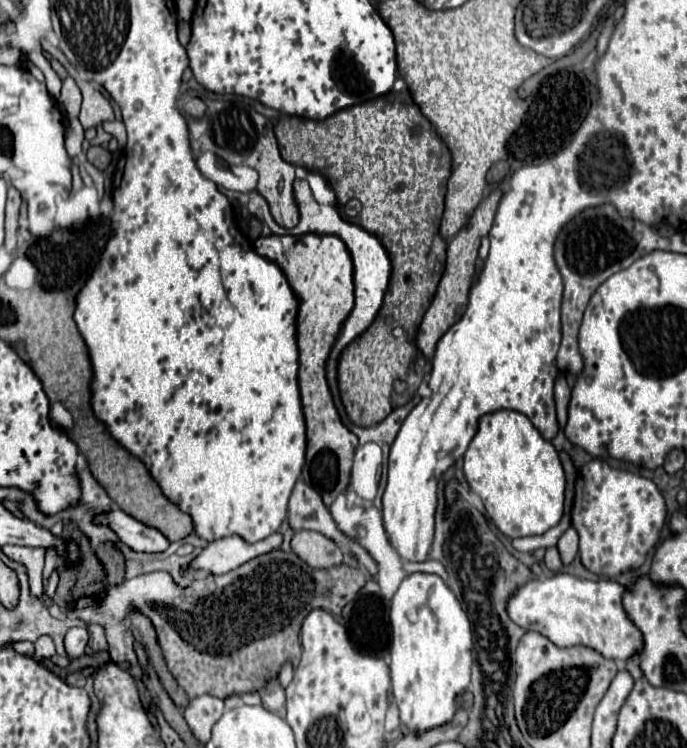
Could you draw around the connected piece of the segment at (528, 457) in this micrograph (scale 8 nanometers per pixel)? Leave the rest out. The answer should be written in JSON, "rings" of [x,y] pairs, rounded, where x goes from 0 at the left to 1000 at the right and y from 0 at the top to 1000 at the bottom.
{"rings":[[[718,549],[697,560],[694,579],[683,592],[683,600],[674,608],[674,632],[683,651],[700,664],[709,689],[723,702],[723,707],[750,721],[767,715],[787,715],[796,707],[808,705],[820,689],[820,656],[822,656],[822,635],[808,598],[793,590],[776,566],[753,549]]]}

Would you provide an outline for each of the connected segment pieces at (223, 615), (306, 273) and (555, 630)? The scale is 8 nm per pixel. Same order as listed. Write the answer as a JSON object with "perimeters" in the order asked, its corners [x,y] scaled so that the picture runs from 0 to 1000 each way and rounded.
{"perimeters":[[[[432,710],[424,721],[424,734],[426,739],[415,739],[406,734],[392,737],[328,769],[304,769],[298,774],[281,777],[272,787],[258,785],[246,766],[208,766],[173,782],[153,782],[150,798],[141,795],[115,798],[109,803],[106,820],[124,833],[147,836],[153,841],[162,882],[167,886],[188,884],[191,889],[199,889],[199,876],[194,866],[195,856],[185,852],[188,817],[197,814],[217,825],[231,849],[231,862],[237,868],[249,902],[272,924],[278,934],[290,929],[310,929],[328,934],[339,926],[377,924],[389,910],[403,905],[403,897],[412,892],[412,886],[424,884],[424,889],[432,892],[429,886],[435,878],[435,838],[447,820],[461,811],[482,817],[485,822],[496,822],[496,814],[517,801],[520,790],[528,785],[534,774],[528,761],[499,755],[496,734],[479,718],[461,710]]],[[[394,314],[377,317],[371,333],[380,344],[403,352],[415,365],[426,392],[435,400],[432,416],[432,464],[435,464],[435,523],[447,571],[447,608],[441,624],[441,643],[459,651],[479,678],[491,662],[505,656],[514,606],[520,600],[520,584],[496,566],[485,541],[476,509],[473,483],[499,426],[514,410],[514,352],[502,325],[488,314]]],[[[811,766],[799,774],[776,774],[750,790],[738,817],[747,833],[770,844],[785,844],[811,865],[852,862],[884,881],[913,884],[936,868],[936,849],[907,814],[910,790],[913,785],[898,777],[857,777]]]]}

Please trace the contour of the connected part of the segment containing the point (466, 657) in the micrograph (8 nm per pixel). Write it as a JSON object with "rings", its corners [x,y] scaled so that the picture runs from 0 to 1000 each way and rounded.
{"rings":[[[598,766],[592,769],[578,793],[572,795],[566,830],[572,841],[572,862],[569,862],[569,910],[572,910],[572,932],[584,953],[584,964],[595,977],[622,977],[627,972],[639,972],[659,961],[665,951],[665,932],[683,918],[686,910],[686,868],[689,849],[686,833],[651,785],[651,779],[633,766]]]}

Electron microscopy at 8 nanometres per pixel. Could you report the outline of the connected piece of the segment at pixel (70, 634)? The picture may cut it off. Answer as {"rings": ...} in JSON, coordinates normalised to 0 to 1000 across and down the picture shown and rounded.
{"rings":[[[106,838],[95,849],[95,870],[100,881],[112,881],[121,876],[124,862],[130,857],[130,844],[121,838]]]}

